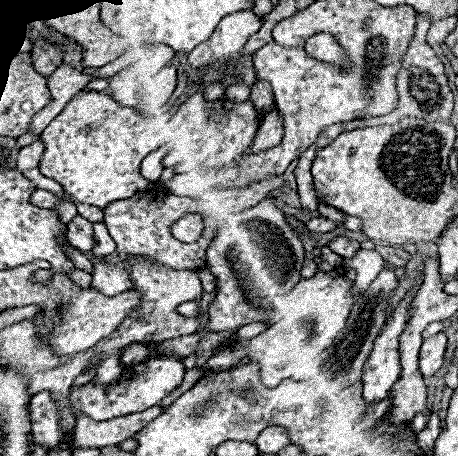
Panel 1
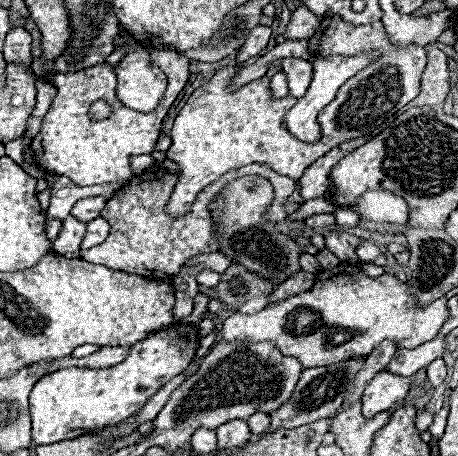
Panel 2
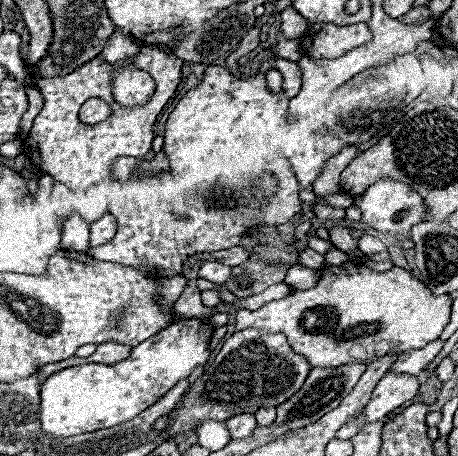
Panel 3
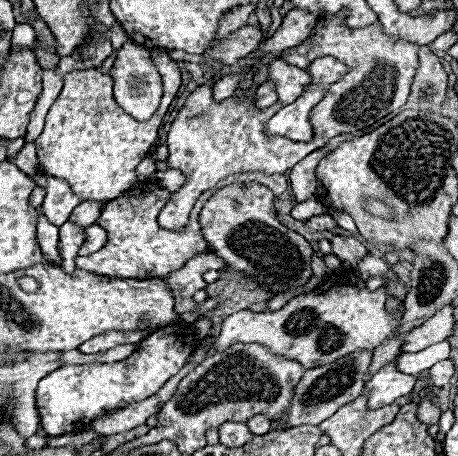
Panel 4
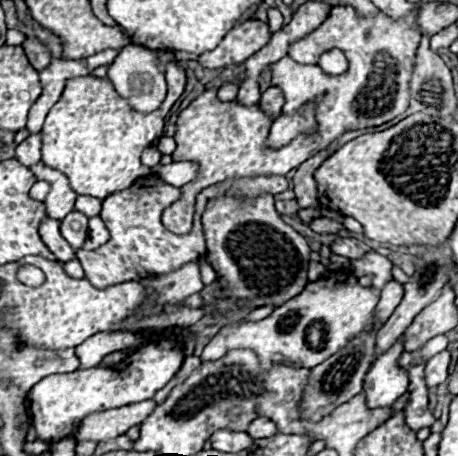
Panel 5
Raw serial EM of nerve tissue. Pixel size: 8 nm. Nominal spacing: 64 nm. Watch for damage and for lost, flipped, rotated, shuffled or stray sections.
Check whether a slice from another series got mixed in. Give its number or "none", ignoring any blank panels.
none

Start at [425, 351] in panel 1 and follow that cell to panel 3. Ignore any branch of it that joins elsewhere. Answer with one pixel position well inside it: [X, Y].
[445, 370]

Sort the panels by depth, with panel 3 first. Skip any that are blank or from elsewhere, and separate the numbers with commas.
3, 2, 4, 5, 1

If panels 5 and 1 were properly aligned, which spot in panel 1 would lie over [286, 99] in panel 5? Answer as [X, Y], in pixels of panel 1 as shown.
[277, 87]

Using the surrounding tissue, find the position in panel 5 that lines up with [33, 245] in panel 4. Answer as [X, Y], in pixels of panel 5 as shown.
[35, 237]

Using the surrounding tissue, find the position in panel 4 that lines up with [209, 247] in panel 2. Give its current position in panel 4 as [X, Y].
[208, 247]

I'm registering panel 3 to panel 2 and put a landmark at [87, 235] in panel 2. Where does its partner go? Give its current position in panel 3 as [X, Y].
[95, 232]

